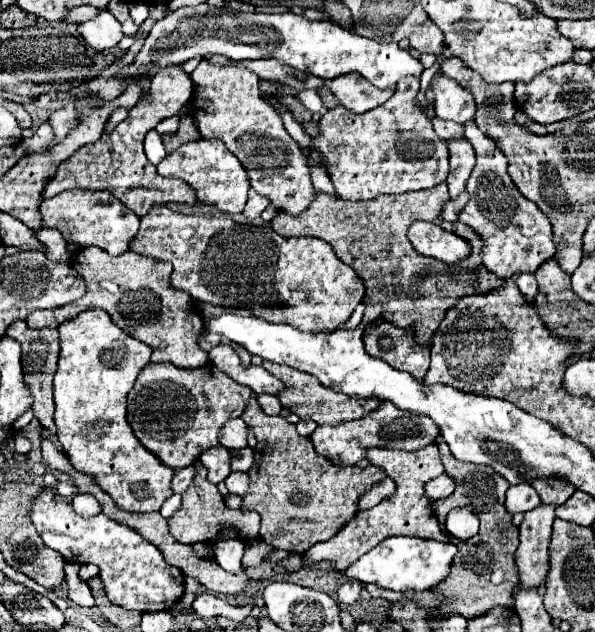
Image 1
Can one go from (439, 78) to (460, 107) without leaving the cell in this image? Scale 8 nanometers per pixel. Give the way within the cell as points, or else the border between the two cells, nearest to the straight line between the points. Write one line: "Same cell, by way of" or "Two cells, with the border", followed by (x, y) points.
Same cell, by way of (451, 92)

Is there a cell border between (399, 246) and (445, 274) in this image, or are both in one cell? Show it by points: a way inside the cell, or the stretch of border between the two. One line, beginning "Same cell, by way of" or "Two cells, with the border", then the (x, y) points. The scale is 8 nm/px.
Same cell, by way of (412, 255)

